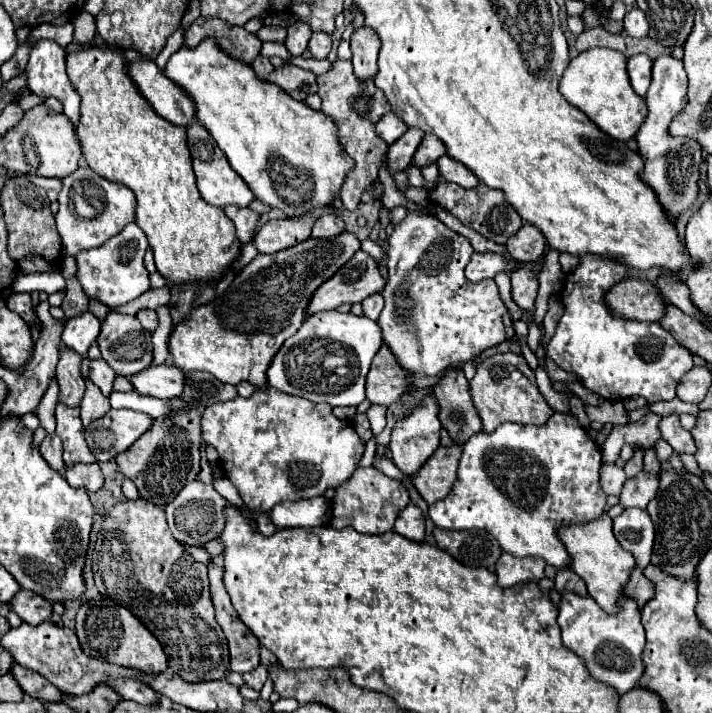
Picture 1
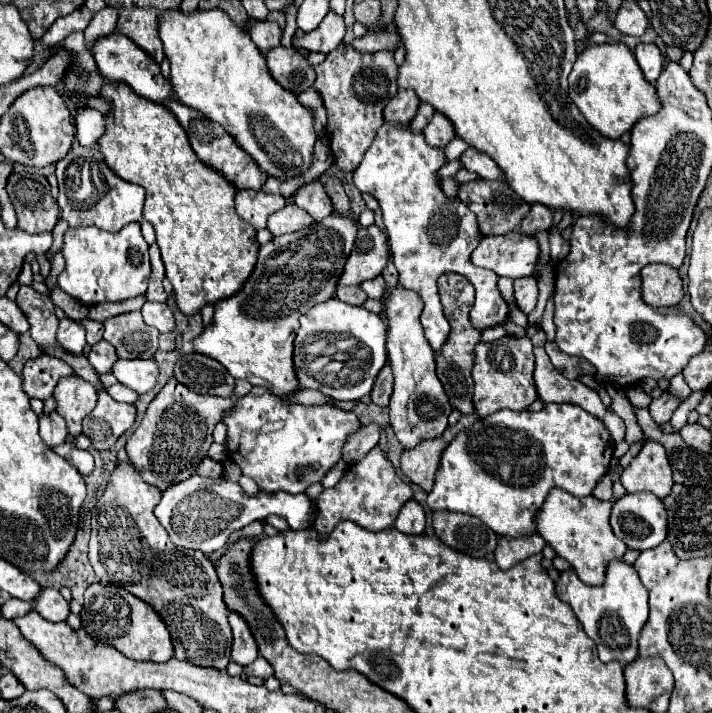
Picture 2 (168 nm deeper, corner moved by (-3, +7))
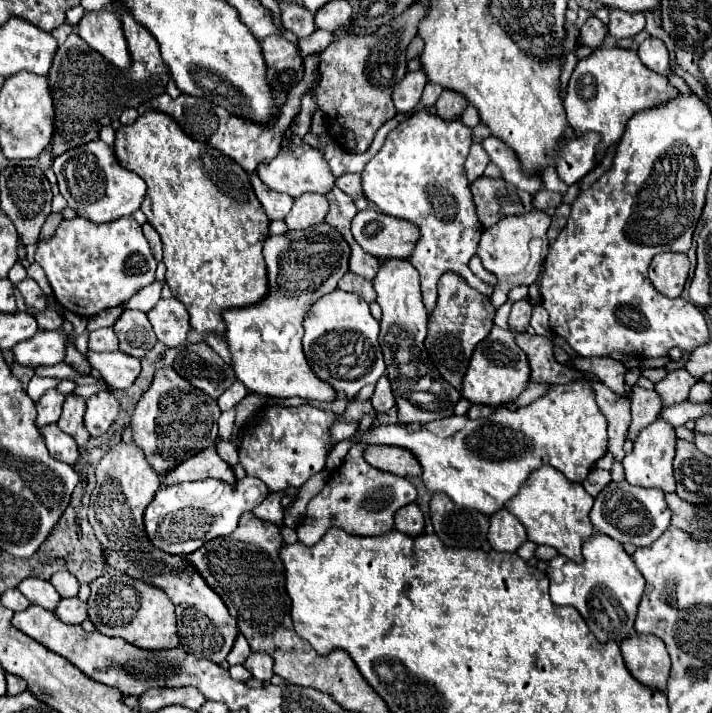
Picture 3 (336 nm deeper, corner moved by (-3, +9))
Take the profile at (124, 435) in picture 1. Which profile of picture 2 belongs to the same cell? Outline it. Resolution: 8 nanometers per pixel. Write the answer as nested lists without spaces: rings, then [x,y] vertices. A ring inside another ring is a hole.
[[[103,388],[97,394],[97,406],[83,420],[83,434],[93,442],[97,450],[109,450],[117,438],[133,426],[135,408],[133,404],[115,402]]]

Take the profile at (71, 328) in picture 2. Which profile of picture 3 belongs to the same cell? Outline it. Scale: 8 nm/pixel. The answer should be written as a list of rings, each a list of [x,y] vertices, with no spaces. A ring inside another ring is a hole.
[[[61,328],[51,332],[39,330],[33,338],[19,342],[13,348],[13,356],[15,356],[15,362],[23,366],[33,366],[33,368],[59,364],[65,358],[67,342],[69,342],[69,336]]]

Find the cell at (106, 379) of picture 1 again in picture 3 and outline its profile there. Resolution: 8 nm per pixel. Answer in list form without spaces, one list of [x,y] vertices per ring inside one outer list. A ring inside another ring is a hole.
[[[99,328],[89,332],[89,350],[93,352],[115,352],[117,350],[117,336],[113,328]]]

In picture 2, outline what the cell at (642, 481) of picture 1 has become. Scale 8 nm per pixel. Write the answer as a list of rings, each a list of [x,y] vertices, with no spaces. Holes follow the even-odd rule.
[[[645,440],[635,460],[631,460],[629,466],[625,466],[621,474],[621,484],[627,492],[649,490],[659,498],[669,496],[673,478],[665,448],[655,440]]]

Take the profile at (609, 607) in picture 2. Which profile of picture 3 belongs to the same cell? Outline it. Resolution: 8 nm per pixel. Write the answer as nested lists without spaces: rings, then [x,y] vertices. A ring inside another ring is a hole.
[[[597,534],[583,544],[583,558],[583,564],[575,564],[565,556],[557,556],[549,562],[547,576],[551,580],[551,600],[557,606],[577,608],[601,644],[611,640],[623,642],[635,634],[635,616],[645,592],[643,574],[623,546],[605,534]]]

